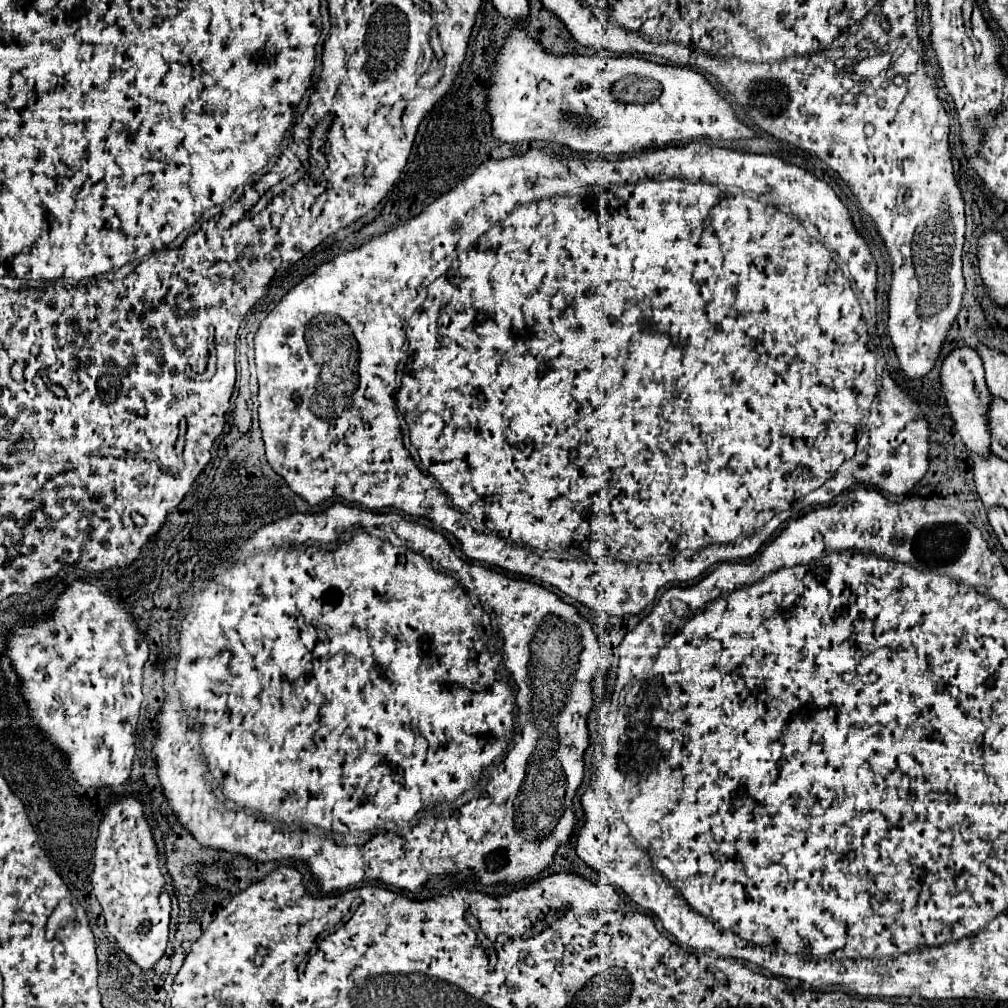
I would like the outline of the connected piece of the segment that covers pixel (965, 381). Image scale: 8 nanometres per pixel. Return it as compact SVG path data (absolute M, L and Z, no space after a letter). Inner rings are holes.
M959 348L953 350L941 366L941 384L943 392L951 410L951 416L955 420L955 428L959 436L963 438L969 452L975 452L981 458L991 456L991 430L989 430L989 406L991 406L991 394L987 392L985 384L985 372L983 372L983 360L979 360L979 354L971 348Z

